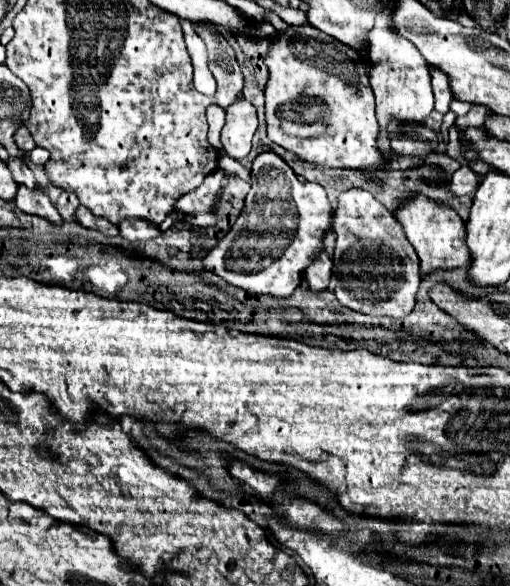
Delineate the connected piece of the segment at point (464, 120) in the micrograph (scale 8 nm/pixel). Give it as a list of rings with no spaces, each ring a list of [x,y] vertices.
[[[474,104],[466,116],[456,118],[456,124],[460,130],[468,126],[484,126],[484,116],[486,116],[486,108],[482,108],[482,104]]]

